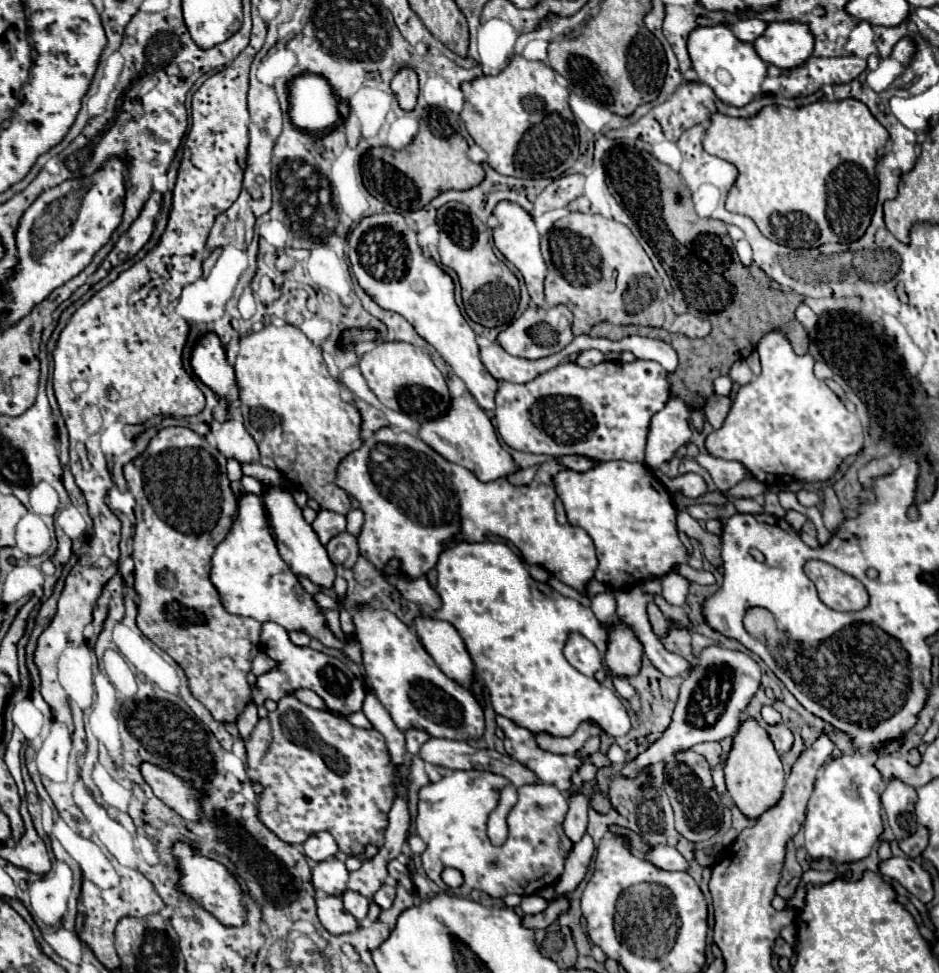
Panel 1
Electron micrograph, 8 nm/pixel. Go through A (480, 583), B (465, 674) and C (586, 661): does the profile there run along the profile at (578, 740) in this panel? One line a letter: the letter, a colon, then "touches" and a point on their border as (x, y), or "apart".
A: touches (573, 731)
B: apart
C: apart

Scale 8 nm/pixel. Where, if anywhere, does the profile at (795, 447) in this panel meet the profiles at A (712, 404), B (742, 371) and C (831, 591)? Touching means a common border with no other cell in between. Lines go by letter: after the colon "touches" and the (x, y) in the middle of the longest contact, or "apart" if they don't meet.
A: touches (725, 416)
B: touches (749, 381)
C: apart

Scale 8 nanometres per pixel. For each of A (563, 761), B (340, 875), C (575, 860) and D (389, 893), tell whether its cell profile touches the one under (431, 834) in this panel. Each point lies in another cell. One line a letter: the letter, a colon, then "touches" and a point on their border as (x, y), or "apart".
A: touches (553, 785)
B: apart
C: touches (564, 864)
D: apart

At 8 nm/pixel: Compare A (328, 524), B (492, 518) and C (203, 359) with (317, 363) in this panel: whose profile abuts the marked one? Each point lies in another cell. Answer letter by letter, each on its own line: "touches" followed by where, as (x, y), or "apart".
A: touches (334, 511)
B: touches (337, 469)
C: touches (236, 381)

